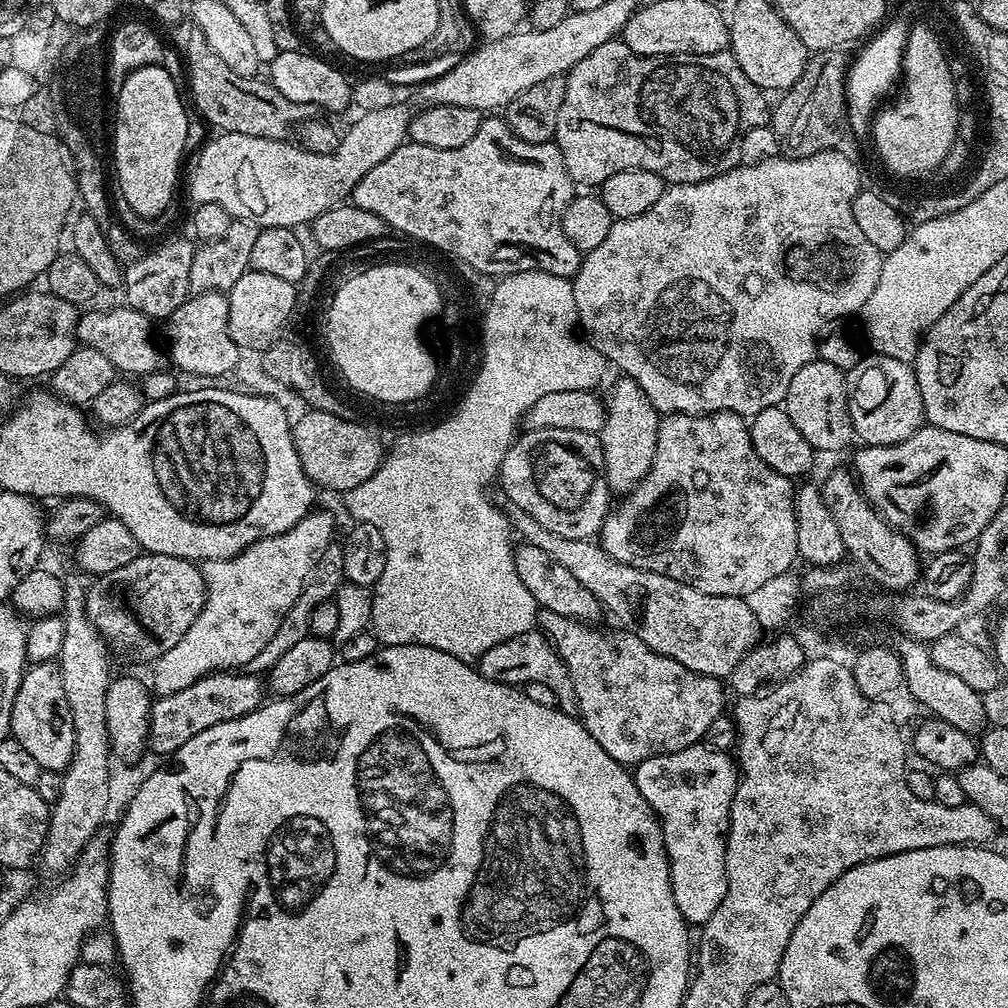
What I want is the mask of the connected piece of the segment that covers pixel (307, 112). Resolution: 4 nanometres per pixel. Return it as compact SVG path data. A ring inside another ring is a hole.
M189 31L188 45L184 56L188 59L188 84L192 87L192 100L196 108L221 133L234 132L251 137L283 140L289 137L288 132L298 122L303 123L313 115L311 105L290 102L280 90L267 79L261 77L234 74L206 42L201 32Z

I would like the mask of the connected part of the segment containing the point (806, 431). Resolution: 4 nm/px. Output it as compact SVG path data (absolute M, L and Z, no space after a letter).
M813 358L794 378L790 378L790 386L786 390L782 407L790 414L790 422L798 426L802 438L810 442L817 453L840 452L851 440L854 440L852 419L848 409L848 380L846 373L838 370L838 366L830 366L830 362Z

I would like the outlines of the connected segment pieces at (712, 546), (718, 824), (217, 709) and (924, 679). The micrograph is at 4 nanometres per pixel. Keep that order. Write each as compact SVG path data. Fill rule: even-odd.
M674 412L665 415L660 422L662 429L662 444L656 444L656 452L658 458L654 458L652 464L660 464L660 466L650 466L650 470L645 474L644 479L636 485L634 491L627 497L628 500L621 508L613 507L607 513L603 524L600 525L598 533L598 543L609 556L620 564L629 564L635 568L642 570L650 570L654 574L662 574L666 578L674 578L683 584L703 588L707 592L750 592L760 584L765 584L770 578L778 576L783 572L789 571L793 567L792 563L797 563L798 553L798 526L796 525L796 488L793 481L789 477L778 474L774 470L770 470L770 466L766 466L766 462L762 462L762 458L758 458L758 454L754 450L754 446L750 442L750 434L748 433L749 421L745 417L739 416L736 412L706 412L698 416L692 416L689 412ZM684 486L684 490L688 490L690 496L690 504L688 504L688 514L686 514L686 522L682 524L680 532L676 534L676 538L668 544L634 544L634 534L632 530L628 530L628 524L634 520L634 512L638 512L640 508L646 508L648 504L652 504L664 490L668 488L680 488Z
M693 746L686 750L678 750L669 756L655 756L649 760L643 760L641 764L635 765L634 779L638 790L642 794L642 798L646 798L646 802L651 806L660 821L660 831L664 834L664 849L668 852L668 869L670 870L670 878L672 879L672 897L674 898L674 902L678 906L682 918L689 925L695 926L697 924L697 926L703 926L707 924L709 918L714 914L714 910L718 910L718 906L722 906L722 898L726 898L726 894L728 893L728 875L726 874L726 858L724 855L728 849L726 837L732 815L732 799L736 793L736 782L738 779L737 765L729 753L716 752L707 746Z
M221 670L209 676L198 678L184 690L178 690L165 696L157 695L151 701L147 747L153 748L160 756L171 757L190 738L218 726L256 711L266 700L266 684L259 675L247 670Z
M911 638L901 639L898 645L900 661L904 667L906 692L913 696L920 704L929 708L931 715L938 720L950 722L950 726L958 726L958 730L980 734L986 728L986 710L984 709L984 697L975 692L970 686L962 682L957 675L947 670L939 669L932 664L929 645Z

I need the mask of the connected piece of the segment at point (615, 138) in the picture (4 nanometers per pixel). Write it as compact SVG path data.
M617 38L598 46L598 50L590 50L590 54L582 58L582 62L575 64L566 73L566 98L562 102L562 110L558 110L558 126L554 143L560 149L566 170L570 174L573 185L576 186L580 184L599 186L606 182L606 178L610 178L610 174L618 174L622 170L631 168L650 170L650 174L658 174L669 185L697 184L726 174L732 168L740 167L742 163L742 157L739 156L740 143L743 142L744 135L769 123L770 100L768 104L767 98L769 99L765 89L750 82L750 78L746 78L742 66L738 66L731 51L725 50L705 56L639 56L634 54L634 50L630 50L630 46L624 43L623 39Z

